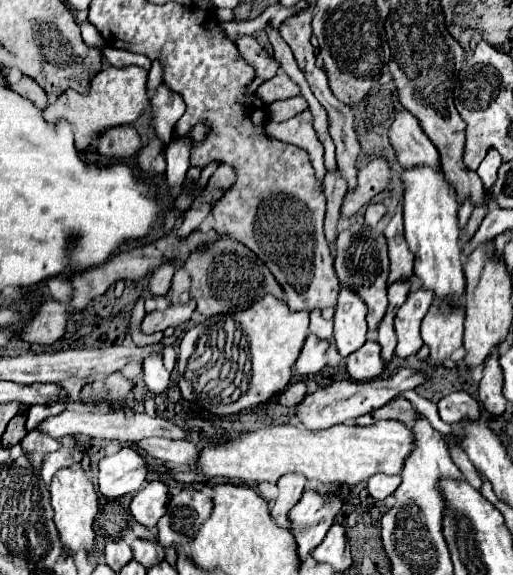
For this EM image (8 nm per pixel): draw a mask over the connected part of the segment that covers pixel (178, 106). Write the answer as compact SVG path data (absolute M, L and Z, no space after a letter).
M159 85L155 97L151 99L151 105L153 105L151 125L155 133L159 135L159 139L163 143L169 143L175 123L185 113L185 101L181 99L181 95L175 95L173 91L169 91L169 87Z

